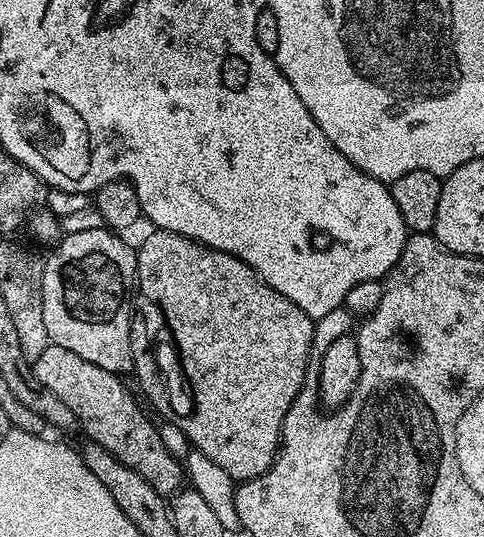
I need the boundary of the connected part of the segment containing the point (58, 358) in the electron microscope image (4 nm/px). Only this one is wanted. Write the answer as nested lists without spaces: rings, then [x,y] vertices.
[[[52,344],[43,356],[32,359],[31,372],[43,388],[51,388],[51,392],[75,412],[77,426],[85,429],[84,437],[88,441],[107,448],[107,452],[127,464],[127,468],[135,468],[155,492],[172,496],[182,489],[182,463],[169,451],[152,420],[141,411],[142,403],[137,403],[132,392],[121,383],[124,382],[122,375],[107,372],[107,368],[99,368],[99,364],[87,364],[87,360],[75,356],[75,352],[67,352],[67,348]]]

